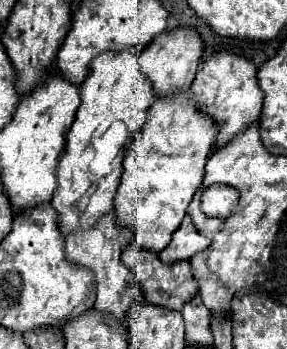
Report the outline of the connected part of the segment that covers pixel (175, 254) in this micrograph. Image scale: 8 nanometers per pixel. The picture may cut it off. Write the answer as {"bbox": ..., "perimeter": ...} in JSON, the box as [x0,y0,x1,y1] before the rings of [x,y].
{"bbox":[158,215,210,263],"perimeter":[[[186,215],[184,221],[180,223],[178,231],[172,235],[172,241],[166,249],[162,249],[158,253],[158,257],[164,263],[174,263],[174,261],[182,261],[182,259],[190,259],[192,255],[200,253],[204,247],[208,247],[210,239],[200,235],[200,231],[194,227],[192,219]]]}

